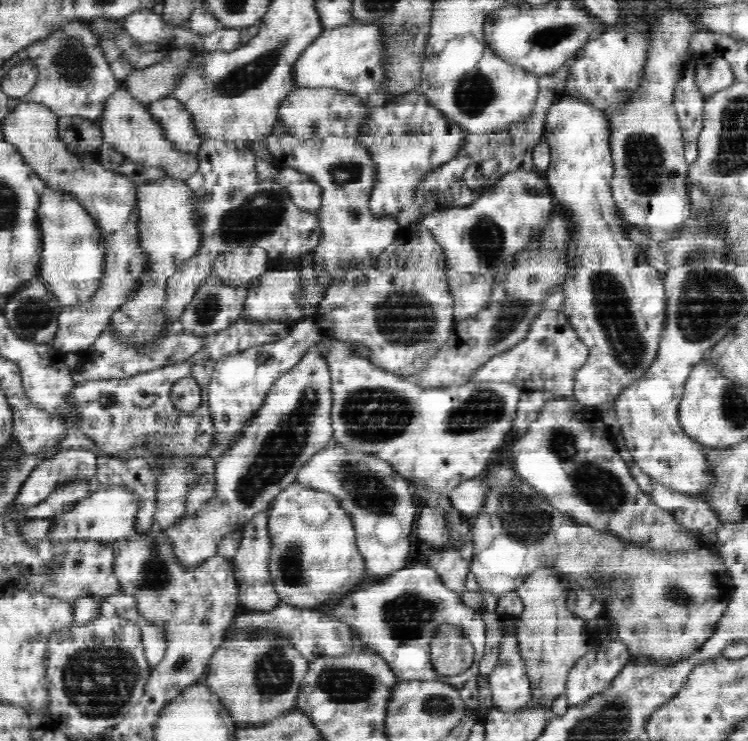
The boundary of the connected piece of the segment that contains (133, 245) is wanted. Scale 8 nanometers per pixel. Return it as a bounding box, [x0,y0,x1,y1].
[52,212,152,353]

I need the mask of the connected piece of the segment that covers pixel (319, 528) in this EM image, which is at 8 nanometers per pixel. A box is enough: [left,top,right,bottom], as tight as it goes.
[268,481,364,608]

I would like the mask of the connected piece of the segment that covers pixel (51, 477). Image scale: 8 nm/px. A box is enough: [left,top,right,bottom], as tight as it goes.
[8,449,98,517]

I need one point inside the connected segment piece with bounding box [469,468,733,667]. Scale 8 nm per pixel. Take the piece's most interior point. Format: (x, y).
(677, 600)

